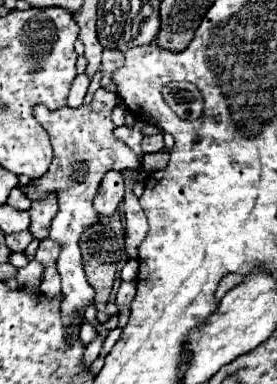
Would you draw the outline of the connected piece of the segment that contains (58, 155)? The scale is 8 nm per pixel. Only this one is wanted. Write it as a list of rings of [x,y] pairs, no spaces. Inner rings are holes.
[[[99,88],[93,94],[91,104],[87,104],[87,106],[79,106],[79,108],[63,106],[59,110],[49,110],[49,108],[37,104],[37,108],[33,108],[35,120],[49,134],[49,140],[53,146],[53,162],[51,162],[49,170],[45,172],[45,176],[31,180],[27,186],[23,186],[23,194],[31,202],[41,200],[47,194],[57,196],[59,212],[53,218],[49,238],[61,242],[61,256],[57,260],[57,270],[59,270],[61,284],[63,284],[65,300],[63,300],[61,308],[63,308],[63,322],[67,328],[71,328],[71,314],[77,310],[85,310],[87,302],[91,302],[95,296],[95,292],[93,292],[93,288],[89,288],[89,282],[83,272],[79,238],[89,226],[99,222],[97,212],[93,210],[93,198],[97,194],[97,188],[99,188],[105,172],[131,170],[131,172],[137,172],[137,176],[135,176],[137,182],[147,180],[147,174],[141,172],[139,156],[125,142],[121,142],[113,136],[113,130],[117,126],[111,120],[111,112],[115,106],[117,106],[117,94],[113,94],[105,88]]]

